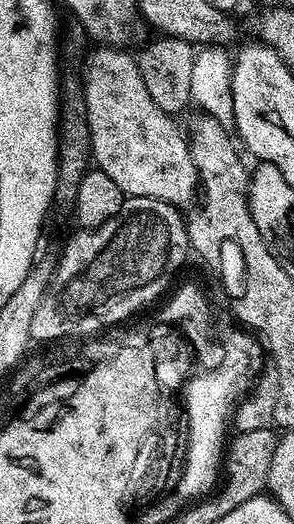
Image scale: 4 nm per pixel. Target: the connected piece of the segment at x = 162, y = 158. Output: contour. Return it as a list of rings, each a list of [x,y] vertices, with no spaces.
[[[104,45],[103,50],[95,50],[86,55],[83,66],[83,99],[87,105],[87,123],[91,129],[91,156],[94,165],[121,188],[128,198],[152,198],[167,202],[176,208],[184,208],[196,201],[200,193],[199,173],[193,164],[188,139],[179,131],[176,119],[167,111],[153,104],[153,96],[141,80],[139,64],[134,53],[126,54],[123,48]]]

